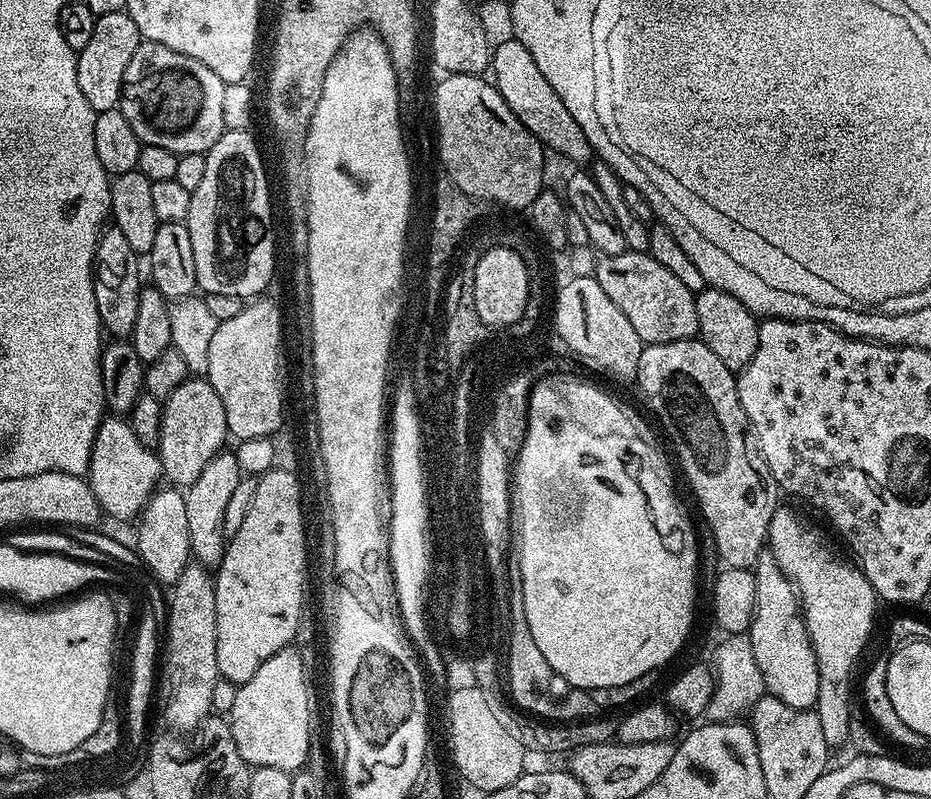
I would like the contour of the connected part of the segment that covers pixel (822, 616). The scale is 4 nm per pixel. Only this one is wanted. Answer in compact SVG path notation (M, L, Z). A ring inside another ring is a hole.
M777 507L770 522L767 547L782 574L792 581L799 595L800 611L804 613L804 625L818 662L818 698L814 710L821 719L822 731L828 746L836 750L836 747L849 743L849 720L854 713L852 671L855 670L856 663L859 662L860 655L863 654L864 647L872 636L872 627L876 624L876 604L878 605L876 591L847 555L844 557L810 521L803 520L792 508Z

